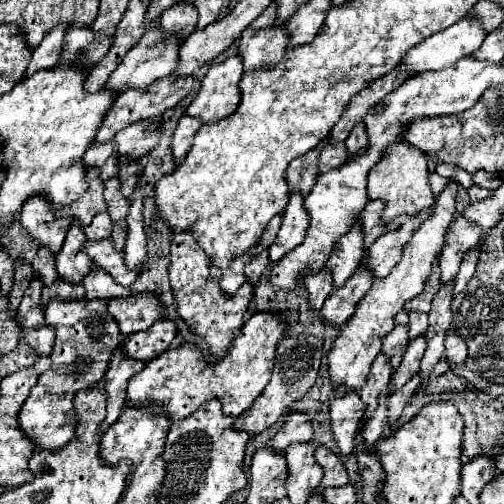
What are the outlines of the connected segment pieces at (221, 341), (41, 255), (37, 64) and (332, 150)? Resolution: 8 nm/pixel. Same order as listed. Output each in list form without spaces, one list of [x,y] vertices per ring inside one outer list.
[[[181,231],[173,235],[169,279],[173,295],[177,299],[179,317],[183,317],[195,329],[195,333],[203,337],[211,355],[225,355],[235,339],[235,331],[243,327],[243,317],[255,295],[255,285],[247,281],[235,295],[223,293],[219,289],[219,283],[209,275],[209,257],[205,257],[205,251],[197,245],[191,231]]]
[[[41,247],[35,255],[35,261],[33,261],[33,269],[35,269],[35,275],[41,275],[41,283],[47,287],[47,285],[53,285],[59,275],[57,275],[57,269],[55,269],[55,253],[49,251],[49,247]]]
[[[59,23],[53,27],[53,31],[45,37],[45,41],[41,41],[41,45],[37,45],[37,49],[33,49],[33,59],[27,67],[25,77],[33,75],[35,71],[43,69],[43,67],[55,67],[57,59],[63,51],[63,37],[65,37],[67,25]]]
[[[335,143],[335,145],[325,145],[325,149],[321,149],[321,161],[319,161],[319,173],[327,173],[329,169],[337,169],[347,161],[349,153],[345,143]]]

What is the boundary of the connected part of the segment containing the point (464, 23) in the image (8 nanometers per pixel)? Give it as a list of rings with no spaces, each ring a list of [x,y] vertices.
[[[467,17],[467,19],[461,19],[457,23],[453,23],[451,27],[435,33],[433,37],[427,37],[423,43],[415,45],[401,61],[401,69],[409,69],[411,75],[417,75],[417,73],[425,73],[425,71],[437,71],[437,69],[445,69],[449,65],[455,65],[461,57],[467,57],[471,53],[475,53],[483,39],[487,37],[487,31],[483,29],[481,21],[475,19],[475,17]]]

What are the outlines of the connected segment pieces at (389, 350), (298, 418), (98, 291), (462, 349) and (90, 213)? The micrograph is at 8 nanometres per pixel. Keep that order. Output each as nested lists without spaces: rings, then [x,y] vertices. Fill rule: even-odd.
[[[397,325],[393,329],[393,333],[387,333],[383,337],[381,353],[385,353],[391,359],[393,367],[397,367],[405,349],[407,349],[407,345],[409,345],[409,325]]]
[[[291,411],[283,423],[283,427],[277,431],[277,435],[271,439],[271,447],[275,451],[285,451],[291,443],[305,443],[313,439],[313,429],[307,413]]]
[[[93,267],[91,273],[83,279],[87,299],[115,299],[115,297],[129,297],[131,287],[121,287],[113,281],[109,273],[105,273],[101,267]]]
[[[447,333],[447,339],[445,339],[445,357],[451,363],[455,363],[455,365],[465,363],[467,345],[465,345],[465,341],[457,333]]]
[[[97,179],[97,189],[89,187],[77,201],[73,201],[73,205],[63,207],[57,211],[57,215],[69,215],[69,217],[77,217],[81,219],[83,227],[89,225],[89,221],[93,221],[93,217],[101,211],[107,209],[107,203],[103,199],[103,185]]]

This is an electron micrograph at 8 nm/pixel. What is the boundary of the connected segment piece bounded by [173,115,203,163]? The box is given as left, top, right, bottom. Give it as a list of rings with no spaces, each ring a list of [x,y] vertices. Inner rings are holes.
[[[183,115],[177,129],[175,129],[175,135],[173,135],[173,157],[177,163],[181,163],[185,159],[185,155],[189,153],[191,145],[193,145],[193,137],[195,133],[201,129],[201,121],[197,117],[189,117],[189,115]]]

